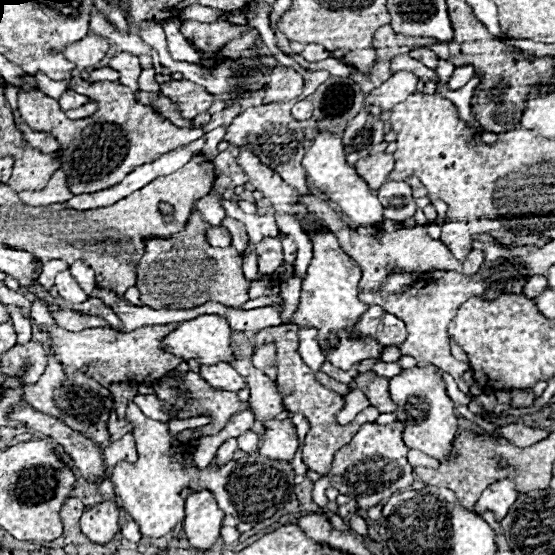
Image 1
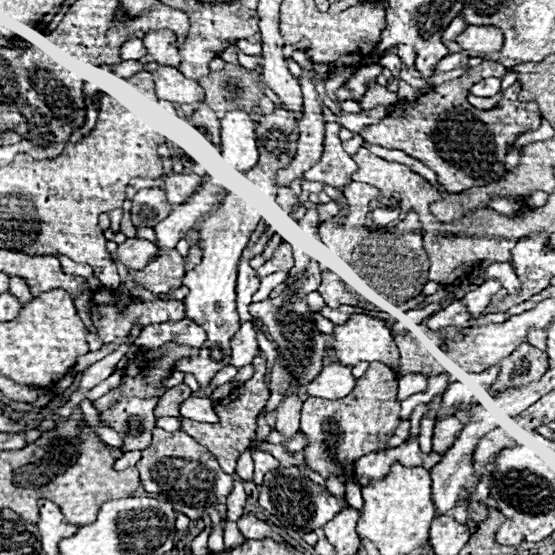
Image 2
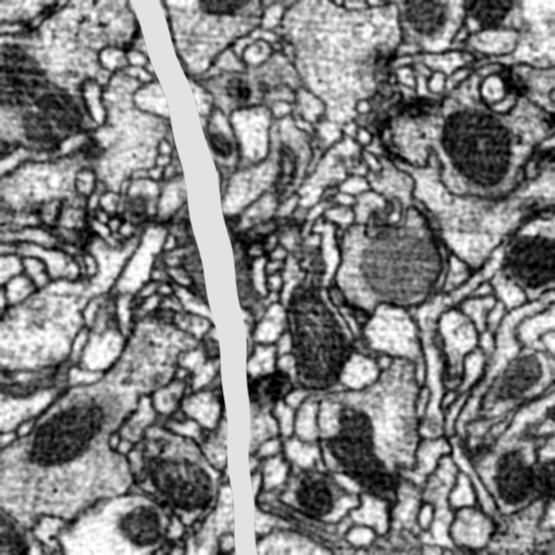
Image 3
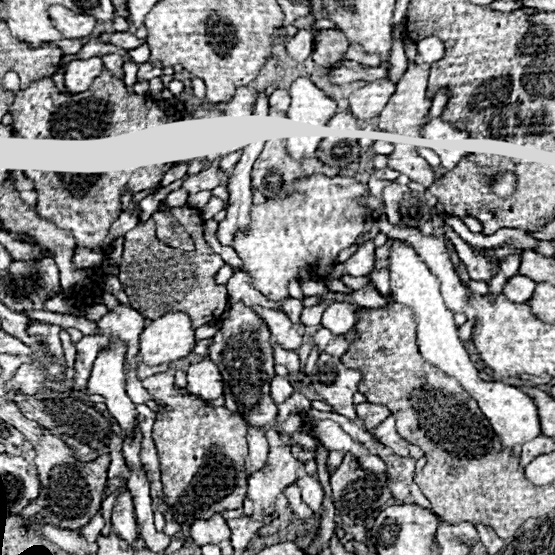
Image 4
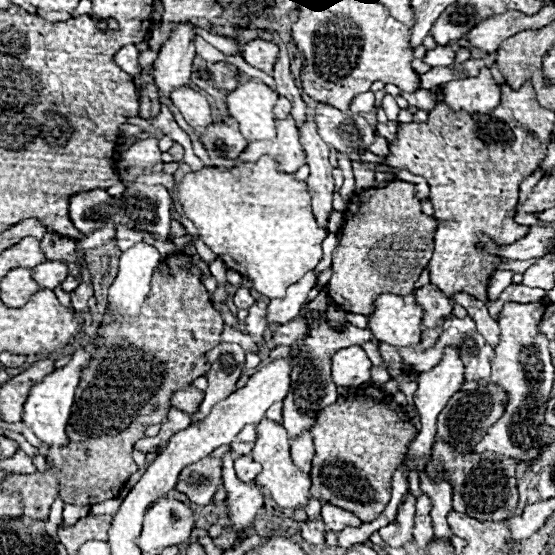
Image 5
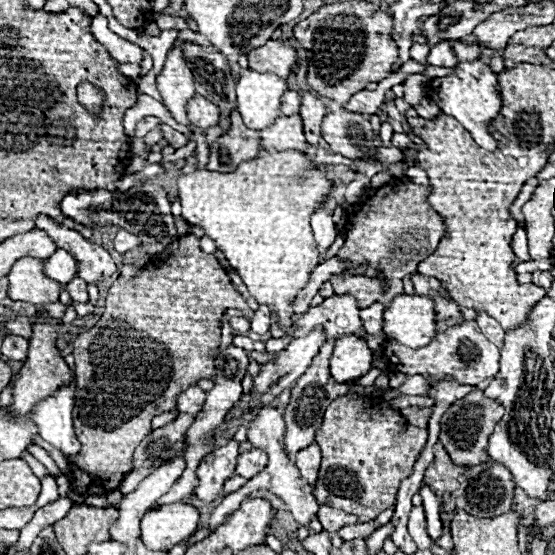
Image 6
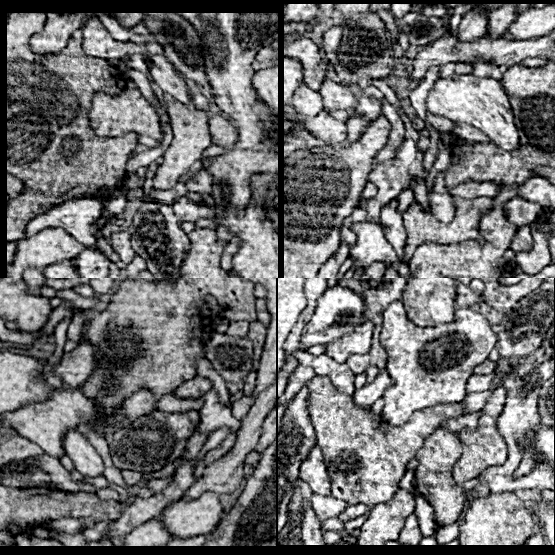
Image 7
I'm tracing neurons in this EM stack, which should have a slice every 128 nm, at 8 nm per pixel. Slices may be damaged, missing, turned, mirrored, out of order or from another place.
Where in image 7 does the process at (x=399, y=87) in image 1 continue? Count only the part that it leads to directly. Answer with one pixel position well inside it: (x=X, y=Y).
(x=224, y=135)

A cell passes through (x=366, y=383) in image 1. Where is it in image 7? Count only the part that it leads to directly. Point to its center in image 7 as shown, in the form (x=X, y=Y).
(x=197, y=388)

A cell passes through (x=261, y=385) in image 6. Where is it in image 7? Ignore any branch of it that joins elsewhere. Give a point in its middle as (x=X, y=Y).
(x=340, y=311)

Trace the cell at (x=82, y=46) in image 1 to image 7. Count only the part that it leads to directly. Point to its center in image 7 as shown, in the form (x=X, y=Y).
(x=533, y=23)

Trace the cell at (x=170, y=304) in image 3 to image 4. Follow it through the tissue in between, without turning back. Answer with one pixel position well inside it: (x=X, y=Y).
(x=339, y=318)

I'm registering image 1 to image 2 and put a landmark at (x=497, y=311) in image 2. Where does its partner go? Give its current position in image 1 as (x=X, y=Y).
(x=60, y=314)

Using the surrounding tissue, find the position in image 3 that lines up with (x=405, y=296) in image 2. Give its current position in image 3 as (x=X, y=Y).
(x=414, y=297)

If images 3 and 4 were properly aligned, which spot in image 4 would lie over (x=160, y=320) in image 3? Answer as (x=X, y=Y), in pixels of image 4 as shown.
(x=383, y=334)

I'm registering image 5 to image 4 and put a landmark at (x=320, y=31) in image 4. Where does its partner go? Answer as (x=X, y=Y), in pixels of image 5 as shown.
(x=234, y=36)

